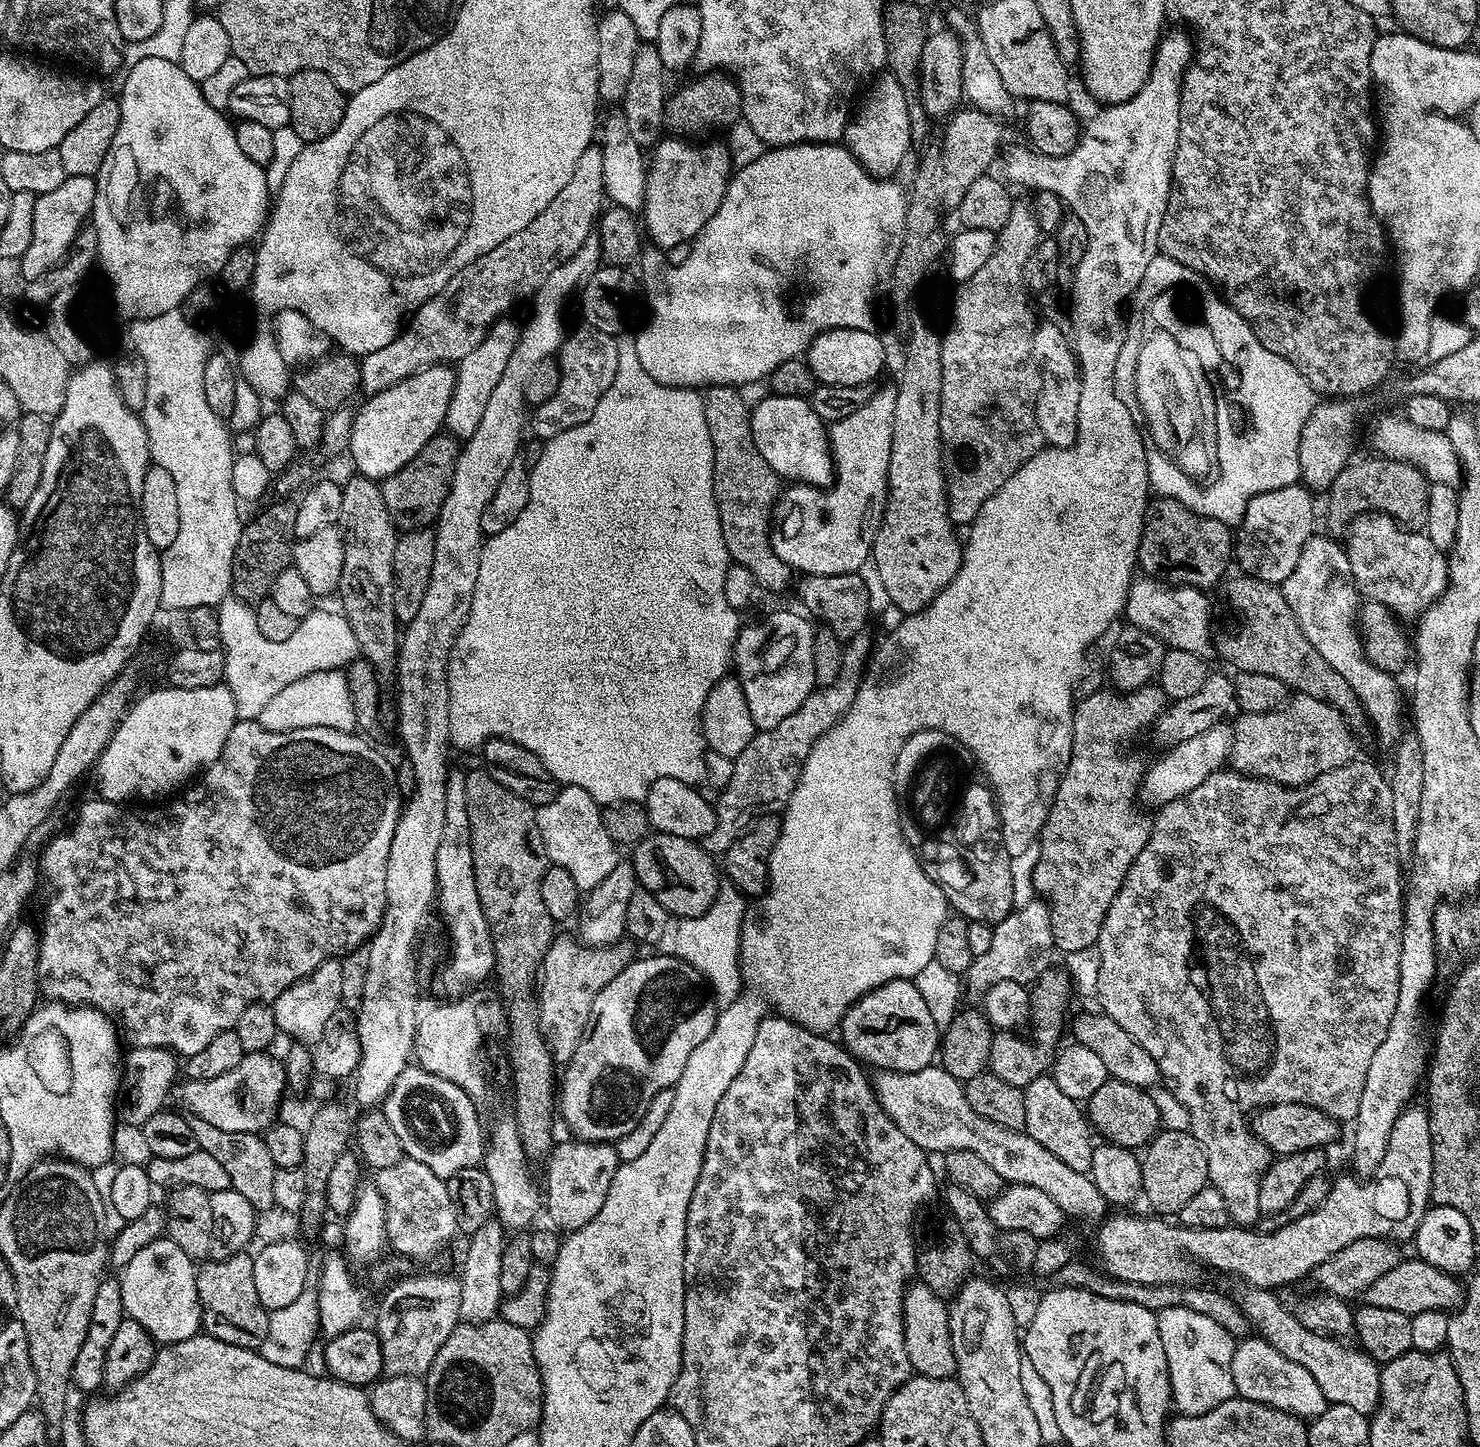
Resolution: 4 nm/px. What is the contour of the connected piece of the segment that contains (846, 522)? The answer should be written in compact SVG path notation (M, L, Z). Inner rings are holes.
M888 386L879 392L873 391L871 398L866 402L866 406L861 406L859 410L854 410L854 414L850 414L850 418L842 418L838 422L834 422L828 428L828 447L832 450L832 466L834 469L834 479L827 488L815 488L809 484L793 483L791 486L785 487L781 491L778 499L774 504L774 511L770 521L770 539L772 541L772 549L774 554L778 554L778 558L782 563L788 565L789 568L797 573L805 572L808 578L813 576L829 576L830 574L850 574L851 572L860 572L863 564L869 563L872 555L872 543L876 537L878 526L884 517L884 507L888 501L888 467L890 466L890 442L894 438L894 402L896 401L895 387Z

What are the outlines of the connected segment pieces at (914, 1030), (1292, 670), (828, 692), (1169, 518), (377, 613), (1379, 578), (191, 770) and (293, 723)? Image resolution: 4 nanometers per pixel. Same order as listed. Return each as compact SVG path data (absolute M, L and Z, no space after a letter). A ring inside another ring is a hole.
M891 980L855 1000L840 1020L839 1032L843 1047L857 1060L886 1072L929 1067L937 1059L942 1035L912 980Z
M1237 575L1237 580L1229 579L1228 584L1228 621L1224 629L1219 629L1214 640L1214 652L1217 652L1228 664L1233 664L1236 672L1253 672L1254 674L1270 674L1270 678L1278 678L1293 693L1302 696L1313 696L1324 700L1330 706L1337 708L1349 721L1356 722L1362 716L1361 705L1357 700L1354 690L1348 688L1346 680L1336 673L1334 667L1330 666L1310 646L1306 640L1299 624L1291 613L1290 607L1286 604L1281 589L1274 584L1267 584L1253 576Z
M868 634L852 637L844 644L842 674L838 682L828 688L816 688L806 698L806 702L802 702L802 706L798 706L798 710L794 710L790 718L778 722L778 726L757 731L749 745L731 761L732 773L728 776L728 785L725 786L724 793L714 800L716 825L712 833L702 841L709 852L725 852L757 816L783 813L810 750L818 742L818 738L825 736L839 722L854 702L862 673L873 651L874 640Z
M1156 496L1149 499L1136 555L1141 573L1162 574L1163 579L1173 586L1209 590L1220 579L1225 579L1224 571L1233 556L1234 532L1229 525L1206 518L1174 498Z
M352 474L348 481L343 481L342 514L338 514L338 527L344 547L342 578L338 589L339 607L352 627L363 659L372 663L377 676L395 677L396 654L402 635L393 605L396 585L394 550L398 529L392 523L390 510L386 510L386 502L377 481L359 474Z
M1369 512L1356 517L1346 529L1346 549L1349 568L1352 571L1352 583L1367 599L1382 602L1389 611L1393 612L1401 621L1415 621L1423 616L1424 612L1441 594L1448 585L1448 561L1445 553L1430 542L1428 536L1420 530L1409 530L1395 520L1384 515L1383 512Z
M224 682L198 690L161 686L157 692L148 692L140 701L138 700L120 719L120 725L116 727L110 742L104 747L104 753L96 759L94 775L96 775L96 788L100 791L97 792L99 799L117 802L136 802L132 800L152 802L155 801L152 800L155 796L167 797L183 789L193 777L220 757L226 746L226 738L237 721L234 695Z
M334 669L307 674L306 677L283 687L275 694L274 698L263 707L258 723L266 730L275 732L289 732L303 728L333 728L339 732L355 733L358 725L347 675Z

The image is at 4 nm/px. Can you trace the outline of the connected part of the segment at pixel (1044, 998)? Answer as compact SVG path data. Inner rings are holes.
M1051 966L1048 967L1047 970L1031 985L1030 988L1030 1005L1032 1008L1032 1015L1030 1017L1030 1024L1031 1027L1036 1027L1036 1029L1033 1030L1032 1036L1034 1039L1036 1039L1036 1044L1031 1044L1028 1040L1023 1040L1022 1037L1020 1037L1020 1034L1017 1034L1015 1031L1012 1030L1000 1030L995 1033L992 1037L992 1041L990 1042L990 1050L988 1051L988 1068L992 1073L994 1073L995 1076L998 1078L1002 1078L1002 1082L1010 1082L1010 1086L1014 1086L1015 1088L1023 1090L1027 1084L1030 1082L1034 1082L1034 1078L1038 1078L1039 1076L1045 1075L1049 1071L1050 1065L1053 1063L1054 1060L1054 1053L1057 1051L1058 1045L1056 1046L1056 1043L1060 1040L1060 1031L1065 1031L1066 1028L1066 1020L1064 1024L1064 1015L1068 1012L1068 999L1070 999L1072 996L1072 980L1070 977L1067 976L1066 973L1063 972L1062 969L1057 968L1057 966Z

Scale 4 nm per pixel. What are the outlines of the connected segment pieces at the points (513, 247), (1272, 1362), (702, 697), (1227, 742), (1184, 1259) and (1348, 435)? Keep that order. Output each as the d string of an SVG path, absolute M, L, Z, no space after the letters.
M593 146L582 150L578 163L574 166L574 174L570 174L570 182L566 182L566 186L558 190L554 202L550 202L550 206L546 206L546 210L542 210L542 214L538 214L538 218L534 218L530 226L518 230L518 234L510 234L510 238L506 238L502 246L494 246L494 250L482 254L477 260L470 262L470 266L458 270L458 274L454 274L454 278L446 282L442 291L431 296L426 303L416 309L400 335L394 338L394 342L390 342L390 346L382 346L382 350L374 350L362 357L360 387L363 395L369 397L378 394L402 382L407 376L413 376L415 372L421 372L424 368L435 364L448 364L466 358L466 354L470 354L470 350L476 349L478 342L486 338L486 334L497 320L507 317L511 313L508 311L519 300L527 301L535 296L542 282L550 278L551 272L578 252L578 246L582 246L582 242L586 242L586 238L593 235L594 227L605 204L602 150L598 146Z
M1249 1335L1237 1343L1230 1362L1230 1374L1234 1378L1236 1395L1243 1400L1265 1404L1301 1418L1315 1418L1328 1409L1329 1402L1318 1382L1314 1382L1310 1370L1298 1362L1290 1362L1286 1354L1278 1354L1278 1350L1259 1335Z
M624 334L624 335L621 335L621 336L620 336L620 337L619 337L619 340L618 340L618 374L614 374L614 382L610 382L610 390L606 390L606 394L602 394L602 402L598 402L598 407L597 407L597 408L595 408L595 409L594 409L594 414L590 414L590 418L589 418L589 419L588 419L588 420L587 420L587 421L586 421L586 422L582 422L582 426L574 426L574 430L566 430L566 434L558 434L558 438L554 438L554 439L553 439L553 440L550 440L550 441L547 441L547 443L545 443L545 444L544 444L544 445L543 445L543 447L541 447L541 448L544 448L544 449L542 449L542 450L541 450L541 452L540 452L540 457L538 457L538 458L537 458L537 460L536 460L536 465L534 465L534 466L533 466L533 468L530 468L530 471L529 471L529 472L528 472L528 481L529 481L529 482L530 482L530 498L529 498L529 499L528 499L528 501L527 501L527 502L526 502L526 510L522 510L522 514L518 514L518 518L517 518L517 519L516 519L516 520L515 520L515 521L514 521L514 522L510 522L510 526L506 526L506 530L502 530L502 531L501 531L501 532L499 532L499 533L498 533L498 534L494 534L494 535L493 535L493 536L489 536L489 537L487 537L487 539L485 539L485 540L484 540L484 549L483 549L483 550L482 550L482 554L481 554L481 555L480 555L480 561L479 561L479 562L478 562L478 582L474 582L474 598L473 598L473 599L472 599L472 601L471 601L471 602L470 602L470 614L469 614L469 615L468 615L468 617L467 617L467 618L466 618L466 622L465 622L465 623L464 623L464 625L463 625L463 626L462 626L462 630L461 630L461 631L460 631L460 633L459 633L459 634L458 634L458 638L457 638L457 639L456 639L456 641L455 641L455 642L454 642L454 650L453 650L453 651L452 651L452 653L451 653L451 654L450 654L450 662L449 662L449 663L448 663L448 676L454 676L454 678L456 678L456 682L448 682L448 684L456 684L456 700L464 700L464 740L477 740L477 741L478 741L478 743L480 743L480 745L484 745L484 744L485 744L485 742L486 742L486 741L488 741L488 739L489 739L489 738L491 738L491 737L494 737L494 736L501 736L501 738L503 738L503 739L504 739L504 740L509 740L509 741L510 741L510 742L518 742L518 746L524 746L524 745L525 745L525 746L526 746L526 750L530 750L530 751L531 751L531 752L532 752L532 753L533 753L533 754L534 754L534 755L535 755L535 756L537 756L537 758L539 758L539 760L540 760L540 761L541 761L541 762L542 762L542 766L546 766L546 770L550 770L550 774L551 774L551 775L552 775L552 776L553 776L553 778L555 778L555 780L556 780L556 782L557 782L557 785L560 785L560 786L563 786L563 785L566 785L566 784L569 784L569 785L570 785L570 786L578 786L578 787L579 787L579 788L581 788L581 789L582 789L582 790L586 790L586 794L590 794L590 798L594 798L594 802L595 802L595 803L596 803L596 804L598 804L598 805L601 805L601 806L609 806L609 805L618 805L618 804L622 804L622 803L630 803L630 802L632 802L632 801L639 801L639 802L640 802L640 801L643 801L643 799L644 799L644 797L645 797L645 796L647 796L647 795L648 795L648 788L649 788L649 786L650 786L650 785L652 785L652 784L653 784L653 783L654 783L654 782L658 782L658 778L678 778L678 782L686 782L686 783L687 783L687 784L691 784L691 785L693 785L693 786L696 786L696 785L699 785L699 784L700 784L700 783L701 783L701 782L700 782L700 781L699 781L699 780L700 780L700 779L702 779L702 778L703 778L703 776L704 776L704 754L705 754L705 755L706 755L706 745L705 745L705 741L704 741L704 736L703 736L703 734L702 734L702 732L701 732L701 716L702 716L702 714L703 714L703 706L704 706L704 703L705 703L705 702L706 702L706 698L707 698L707 695L708 695L708 694L710 694L710 692L711 692L711 690L713 690L713 689L714 689L714 686L715 686L715 684L716 684L716 683L717 683L717 682L718 682L718 681L720 681L720 680L721 680L721 679L723 679L723 678L724 678L724 677L727 677L727 676L728 676L728 675L729 675L729 672L730 672L730 665L731 665L731 664L732 664L732 663L733 663L733 658L732 658L732 649L733 649L733 648L735 648L735 647L736 647L736 636L737 636L737 635L738 635L738 634L739 634L739 633L740 633L740 629L741 629L741 627L742 627L742 619L741 619L741 620L740 620L740 617L742 617L742 616L741 616L741 613L740 613L740 612L739 612L739 611L736 611L736 610L735 610L735 609L733 609L733 608L732 608L732 607L731 607L731 606L730 606L730 604L729 604L729 602L726 602L726 595L725 595L725 591L724 591L724 589L723 589L723 587L724 587L724 585L725 585L725 579L726 579L726 572L727 572L727 570L728 570L728 568L729 568L729 565L730 565L730 557L729 557L729 555L728 555L728 551L727 551L727 550L726 550L726 542L725 542L725 541L724 541L724 539L723 539L723 538L722 538L722 522L721 522L721 521L720 521L720 519L719 519L719 518L718 518L718 506L717 506L717 505L716 505L716 499L715 499L715 498L714 498L714 446L713 446L713 445L712 445L712 439L711 439L711 438L710 438L710 426L706 426L706 410L705 410L705 409L704 409L704 401L703 401L703 399L702 399L702 396L701 396L701 393L700 393L700 392L699 392L699 391L697 391L697 389L694 389L694 388L671 388L671 387L670 387L670 386L666 386L666 385L665 385L665 384L659 384L659 382L658 382L658 381L656 381L656 380L655 380L655 379L654 379L654 378L650 378L650 374L646 374L646 370L642 370L642 362L638 362L638 354L637 354L637 353L636 353L636 342L635 342L635 339L633 339L633 337L632 337L632 336L631 336L631 335L628 335L628 334Z
M1221 722L1205 733L1196 734L1192 738L1184 739L1182 743L1173 745L1160 761L1150 764L1144 773L1144 780L1140 785L1139 799L1145 807L1159 808L1169 804L1174 798L1188 794L1195 787L1200 786L1210 774L1219 771L1226 763L1230 746L1233 742L1232 727L1229 723Z
M1424 1106L1412 1107L1405 1107L1394 1122L1394 1130L1390 1130L1386 1158L1382 1158L1378 1170L1367 1178L1351 1174L1352 1176L1333 1179L1329 1183L1326 1198L1310 1214L1291 1220L1273 1232L1261 1232L1248 1226L1202 1230L1185 1228L1176 1222L1167 1224L1164 1221L1167 1219L1157 1218L1155 1215L1109 1215L1096 1232L1099 1267L1114 1279L1124 1279L1126 1282L1183 1285L1192 1272L1192 1264L1188 1261L1192 1259L1216 1272L1237 1276L1238 1279L1244 1280L1240 1282L1249 1288L1280 1290L1276 1288L1300 1280L1303 1276L1305 1279L1319 1264L1326 1262L1326 1258L1350 1246L1350 1242L1358 1242L1362 1238L1392 1241L1392 1234L1378 1232L1386 1232L1386 1228L1396 1228L1394 1220L1406 1216L1412 1166L1414 1218L1424 1216L1432 1199L1432 1139L1428 1110Z
M1332 398L1327 402L1317 403L1310 414L1306 426L1302 426L1302 434L1298 442L1298 458L1300 459L1300 480L1303 487L1309 490L1327 490L1332 487L1334 478L1350 463L1352 454L1352 435L1356 432L1356 412L1351 403L1340 398Z

